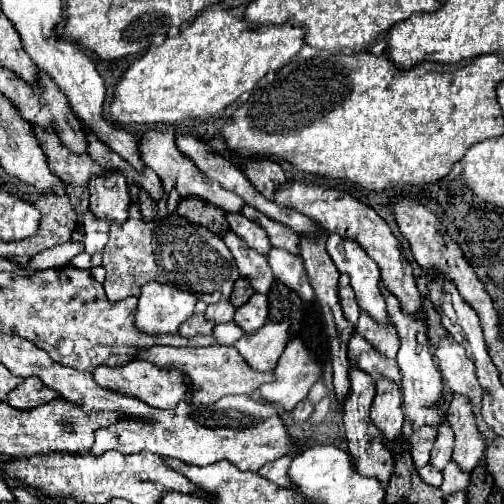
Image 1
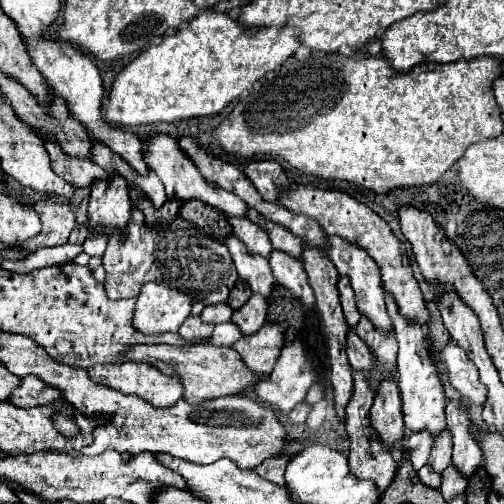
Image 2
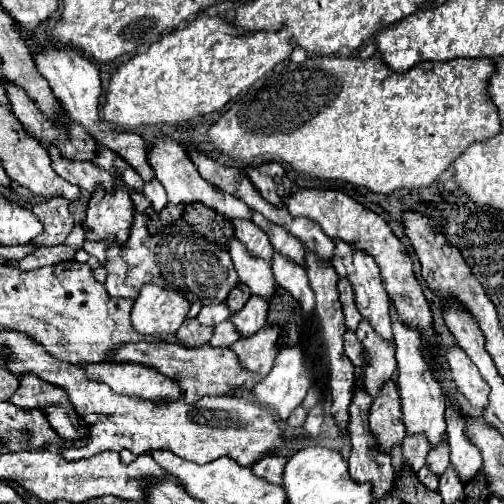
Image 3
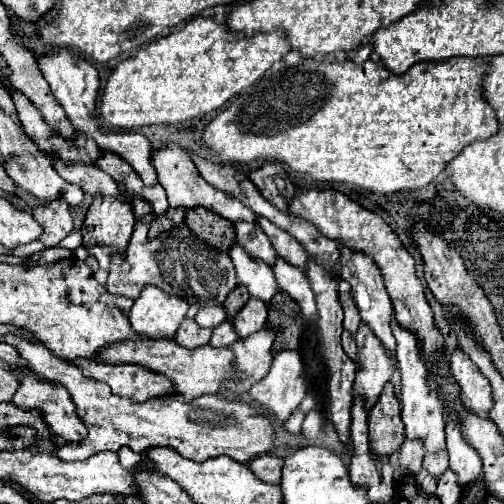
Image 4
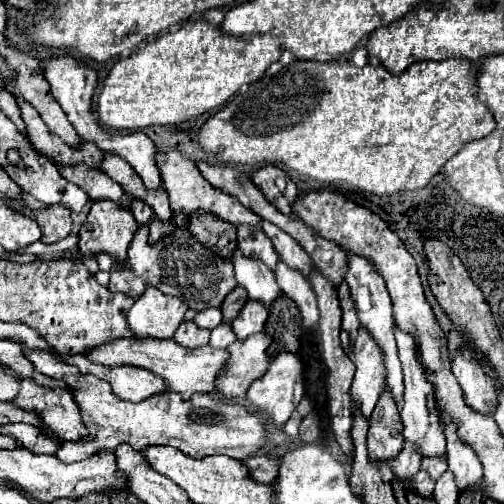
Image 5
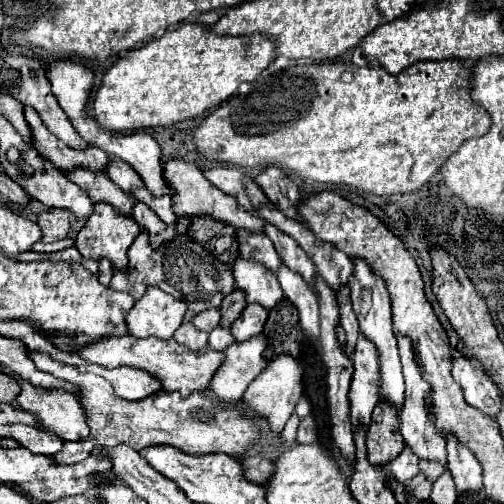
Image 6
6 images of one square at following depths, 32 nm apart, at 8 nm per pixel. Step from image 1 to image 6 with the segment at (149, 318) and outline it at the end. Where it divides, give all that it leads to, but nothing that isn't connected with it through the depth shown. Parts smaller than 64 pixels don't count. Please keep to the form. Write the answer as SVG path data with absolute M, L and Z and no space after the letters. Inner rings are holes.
M148 288L126 316L128 334L136 338L172 338L180 328L184 314L186 304L182 300L176 300L160 288Z

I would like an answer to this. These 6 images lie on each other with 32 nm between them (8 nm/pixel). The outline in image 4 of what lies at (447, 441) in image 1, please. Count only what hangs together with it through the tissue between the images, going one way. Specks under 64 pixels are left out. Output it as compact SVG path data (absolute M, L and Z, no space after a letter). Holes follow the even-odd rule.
M446 450L444 452L438 452L438 456L424 456L424 464L422 464L434 478L442 476L444 470L448 470L448 454Z

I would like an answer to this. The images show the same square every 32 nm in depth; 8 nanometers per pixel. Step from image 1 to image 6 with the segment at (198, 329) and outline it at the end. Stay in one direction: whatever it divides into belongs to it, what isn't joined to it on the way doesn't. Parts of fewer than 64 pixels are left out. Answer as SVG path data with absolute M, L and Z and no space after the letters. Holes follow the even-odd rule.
M182 324L176 334L174 334L174 340L182 346L186 346L188 350L202 350L206 348L208 344L208 332L200 332L196 328L192 328L192 324Z

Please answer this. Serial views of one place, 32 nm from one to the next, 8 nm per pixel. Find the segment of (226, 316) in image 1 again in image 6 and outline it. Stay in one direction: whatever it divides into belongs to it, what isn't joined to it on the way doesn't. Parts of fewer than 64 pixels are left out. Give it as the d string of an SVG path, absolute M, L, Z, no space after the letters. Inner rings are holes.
M204 310L204 312L200 312L192 318L194 328L204 330L204 332L212 332L218 326L218 322L220 322L220 312L218 310Z

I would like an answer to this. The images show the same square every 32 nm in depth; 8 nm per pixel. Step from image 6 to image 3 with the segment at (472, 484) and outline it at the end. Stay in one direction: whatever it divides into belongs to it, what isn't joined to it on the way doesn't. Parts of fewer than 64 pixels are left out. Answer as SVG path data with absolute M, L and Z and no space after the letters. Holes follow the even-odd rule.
M456 406L446 408L446 434L450 446L450 466L466 484L482 472L482 456L476 446L464 436L464 414Z

